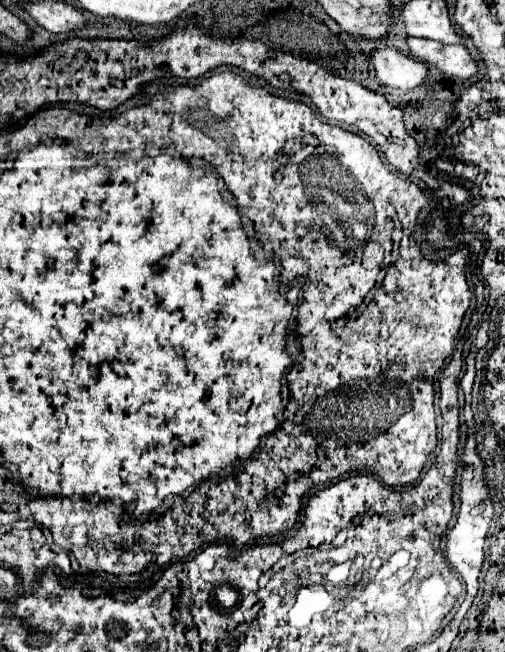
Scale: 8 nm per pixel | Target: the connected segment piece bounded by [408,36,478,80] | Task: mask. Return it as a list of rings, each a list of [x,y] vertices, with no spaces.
[[[410,36],[408,48],[410,48],[412,58],[440,68],[450,78],[468,80],[478,74],[478,64],[470,56],[466,46],[446,46],[446,44],[434,42],[434,40]]]

